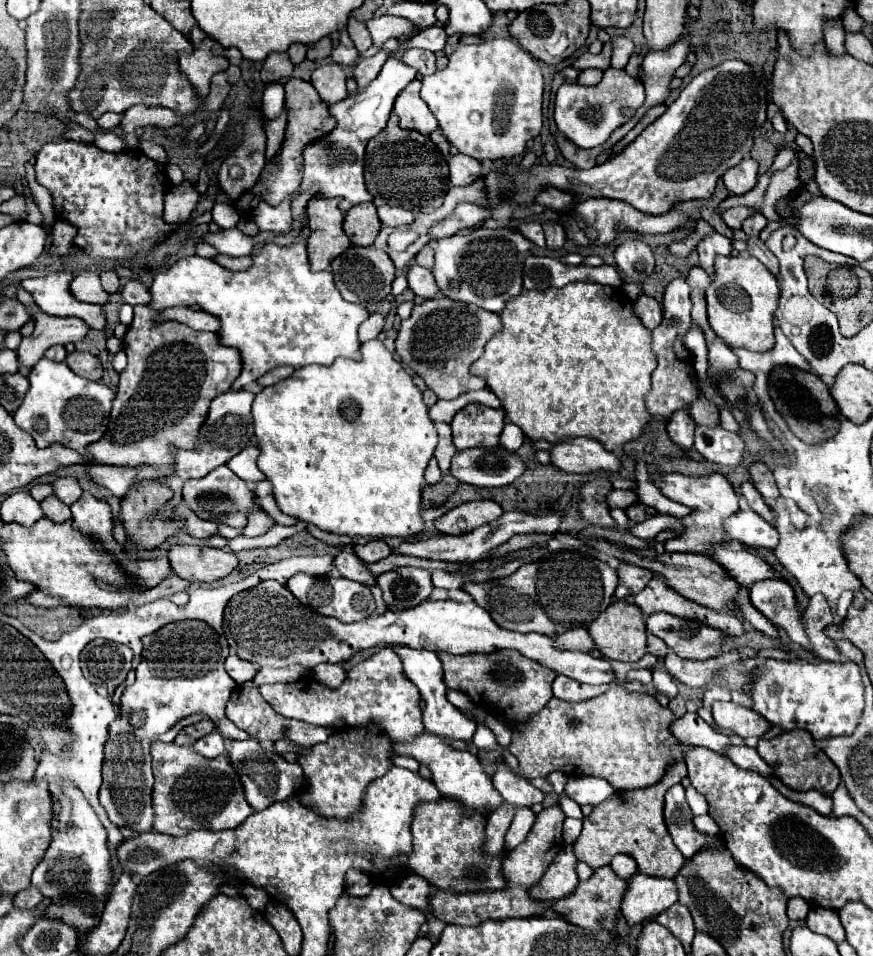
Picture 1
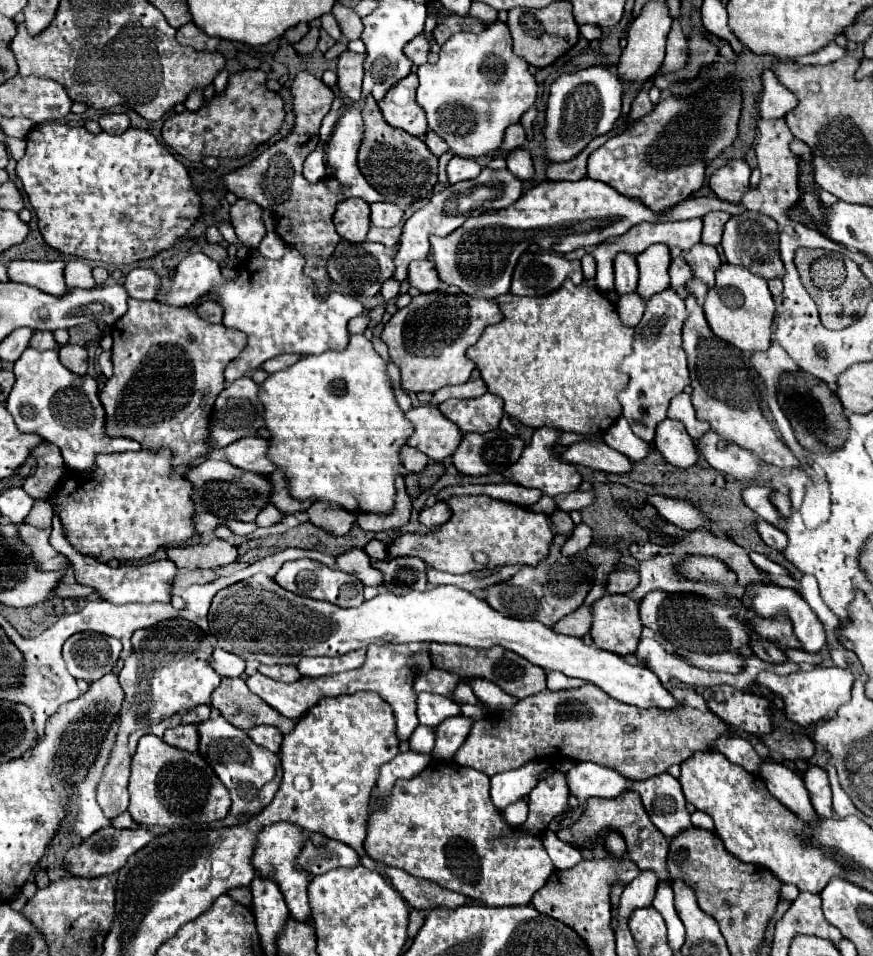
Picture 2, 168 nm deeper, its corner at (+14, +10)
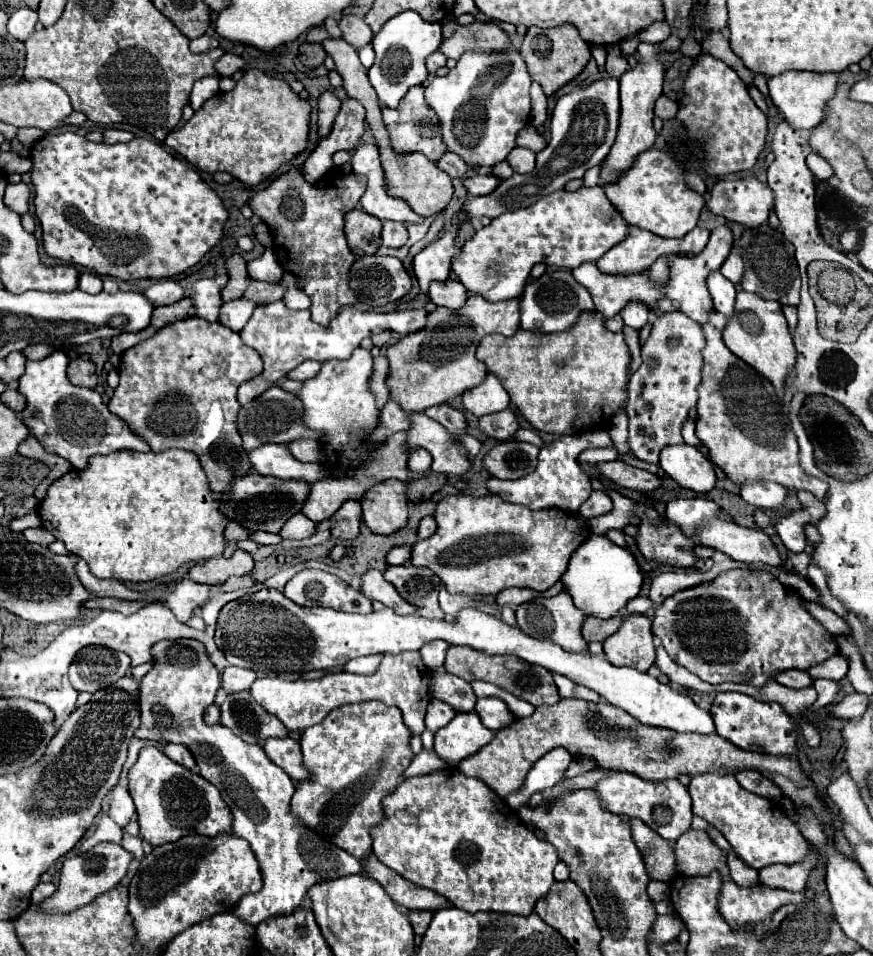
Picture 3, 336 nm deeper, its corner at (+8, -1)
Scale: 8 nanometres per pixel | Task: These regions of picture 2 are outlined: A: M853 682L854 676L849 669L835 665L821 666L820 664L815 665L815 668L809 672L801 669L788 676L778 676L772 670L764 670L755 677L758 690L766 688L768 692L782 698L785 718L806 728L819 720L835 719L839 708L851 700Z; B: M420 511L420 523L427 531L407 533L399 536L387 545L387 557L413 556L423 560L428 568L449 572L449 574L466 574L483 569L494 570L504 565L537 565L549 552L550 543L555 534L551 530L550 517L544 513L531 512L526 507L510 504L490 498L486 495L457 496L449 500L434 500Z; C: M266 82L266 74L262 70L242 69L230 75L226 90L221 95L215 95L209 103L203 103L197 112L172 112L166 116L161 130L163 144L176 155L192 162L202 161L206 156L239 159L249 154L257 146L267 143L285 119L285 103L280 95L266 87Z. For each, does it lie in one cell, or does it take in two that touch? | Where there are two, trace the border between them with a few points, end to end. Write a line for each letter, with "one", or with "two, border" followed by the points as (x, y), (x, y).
A: one
B: two, border (444, 501), (448, 504), (452, 514), (439, 528), (427, 529)
C: one

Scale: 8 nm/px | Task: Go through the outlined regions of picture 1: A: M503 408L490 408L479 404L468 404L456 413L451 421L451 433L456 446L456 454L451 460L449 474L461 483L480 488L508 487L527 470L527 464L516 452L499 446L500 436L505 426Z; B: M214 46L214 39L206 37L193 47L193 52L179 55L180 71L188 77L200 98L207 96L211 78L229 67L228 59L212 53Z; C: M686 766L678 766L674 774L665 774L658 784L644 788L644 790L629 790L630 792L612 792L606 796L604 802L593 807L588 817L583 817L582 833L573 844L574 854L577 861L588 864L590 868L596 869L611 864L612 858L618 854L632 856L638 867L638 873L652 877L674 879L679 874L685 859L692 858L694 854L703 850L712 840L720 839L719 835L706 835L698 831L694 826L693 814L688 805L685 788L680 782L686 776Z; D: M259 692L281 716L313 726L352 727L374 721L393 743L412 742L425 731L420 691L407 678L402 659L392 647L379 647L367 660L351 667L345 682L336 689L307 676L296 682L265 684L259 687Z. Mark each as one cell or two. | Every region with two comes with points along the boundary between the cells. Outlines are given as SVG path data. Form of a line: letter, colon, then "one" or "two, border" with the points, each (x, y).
A: two, border (498, 445), (491, 447), (478, 446), (457, 451)
B: one
C: two, border (676, 784), (674, 783), (663, 795), (662, 817), (673, 844), (684, 859)
D: one

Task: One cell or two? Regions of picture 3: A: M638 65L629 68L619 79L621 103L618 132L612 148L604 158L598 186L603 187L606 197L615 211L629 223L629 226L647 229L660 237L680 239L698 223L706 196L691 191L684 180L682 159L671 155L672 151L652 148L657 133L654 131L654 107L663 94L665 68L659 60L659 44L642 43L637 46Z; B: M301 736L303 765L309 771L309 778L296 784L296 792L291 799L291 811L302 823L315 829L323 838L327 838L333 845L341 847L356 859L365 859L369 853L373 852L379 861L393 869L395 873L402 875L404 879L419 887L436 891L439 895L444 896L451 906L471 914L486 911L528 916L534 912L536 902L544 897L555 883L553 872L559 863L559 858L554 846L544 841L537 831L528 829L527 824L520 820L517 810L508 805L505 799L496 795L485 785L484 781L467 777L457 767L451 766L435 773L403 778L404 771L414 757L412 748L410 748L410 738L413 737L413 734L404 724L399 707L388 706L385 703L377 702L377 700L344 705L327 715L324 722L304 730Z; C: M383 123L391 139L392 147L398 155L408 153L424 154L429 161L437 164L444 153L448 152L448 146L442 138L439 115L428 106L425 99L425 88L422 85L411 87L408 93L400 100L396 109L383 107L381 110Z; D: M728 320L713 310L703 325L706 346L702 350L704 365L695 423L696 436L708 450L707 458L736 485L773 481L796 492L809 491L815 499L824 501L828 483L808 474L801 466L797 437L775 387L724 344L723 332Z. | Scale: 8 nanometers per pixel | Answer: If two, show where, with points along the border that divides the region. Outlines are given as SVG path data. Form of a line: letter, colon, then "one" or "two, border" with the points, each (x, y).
A: two, border (651, 148), (642, 152), (617, 180), (603, 187)
B: two, border (403, 778), (391, 793), (381, 801), (382, 817), (369, 830), (371, 851)
C: one
D: one

